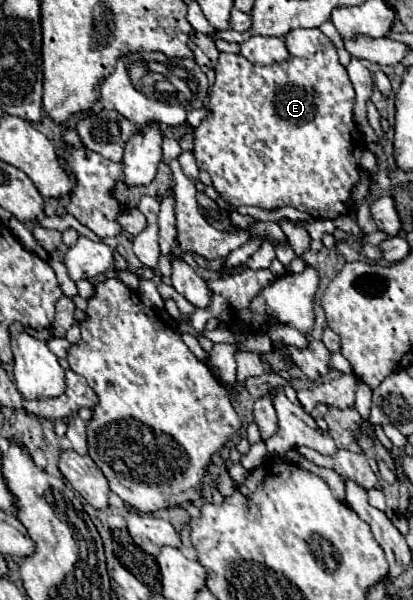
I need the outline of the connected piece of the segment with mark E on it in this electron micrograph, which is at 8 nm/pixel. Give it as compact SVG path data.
M296 28L290 30L286 36L286 46L290 50L290 56L282 62L274 62L268 66L260 66L254 64L250 60L246 60L242 54L220 54L218 66L216 66L216 82L210 88L210 110L212 116L204 118L202 124L194 130L194 148L192 154L196 158L198 168L206 170L212 178L214 188L230 202L236 206L258 206L264 210L274 210L274 208L282 208L282 206L294 206L300 212L310 214L312 218L336 218L340 214L348 214L352 208L352 200L350 200L350 192L352 188L358 184L358 174L360 174L360 154L362 154L362 134L356 128L354 122L354 88L350 86L350 78L346 74L346 68L338 62L338 54L336 54L336 46L332 44L332 40L322 34L318 28Z

